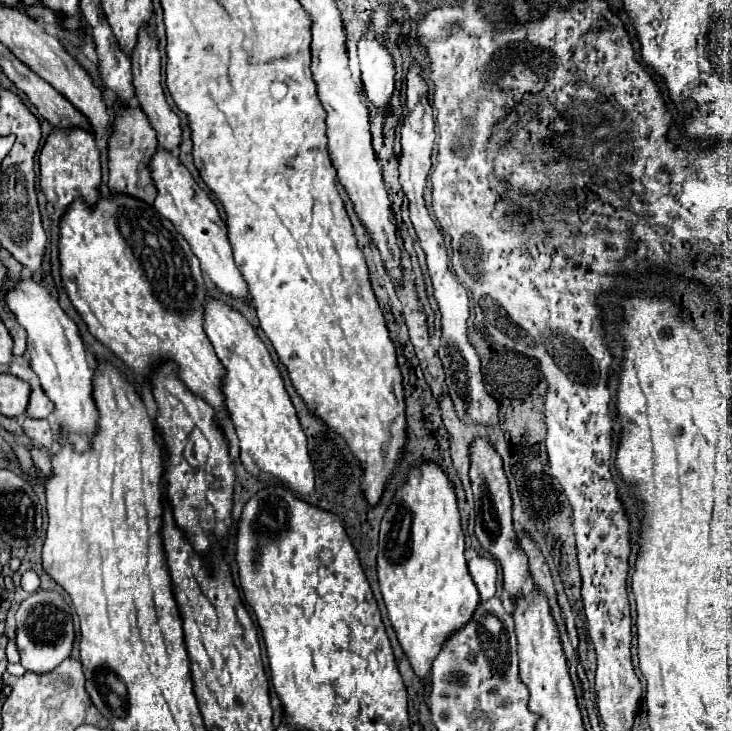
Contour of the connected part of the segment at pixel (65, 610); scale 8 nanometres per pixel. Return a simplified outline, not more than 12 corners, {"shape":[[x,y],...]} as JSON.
{"shape":[[36,590],[16,612],[20,662],[52,672],[74,644],[60,592]]}

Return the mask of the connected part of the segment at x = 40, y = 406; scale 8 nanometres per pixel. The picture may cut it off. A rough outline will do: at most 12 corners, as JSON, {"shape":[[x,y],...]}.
{"shape":[[32,386],[26,416],[50,418],[52,402]]}

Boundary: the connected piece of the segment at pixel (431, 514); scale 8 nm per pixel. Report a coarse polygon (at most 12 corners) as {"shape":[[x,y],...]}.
{"shape":[[410,470],[376,572],[396,638],[432,660],[480,604],[454,488]]}

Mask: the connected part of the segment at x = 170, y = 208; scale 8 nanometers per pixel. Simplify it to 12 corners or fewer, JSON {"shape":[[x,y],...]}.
{"shape":[[172,152],[152,156],[156,212],[202,270],[250,298],[216,204]]}

